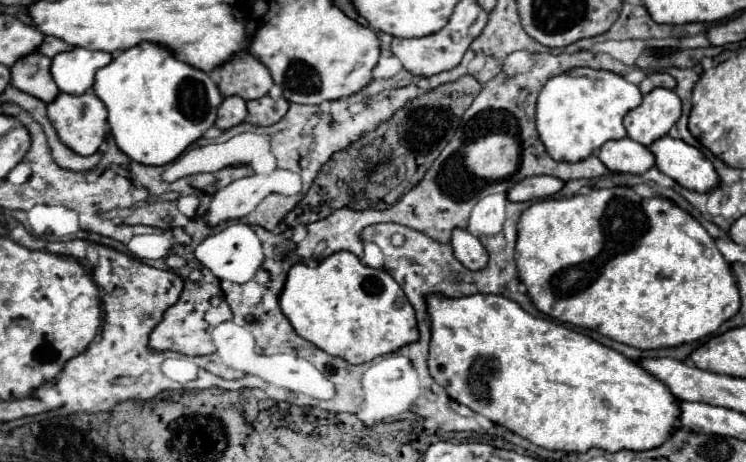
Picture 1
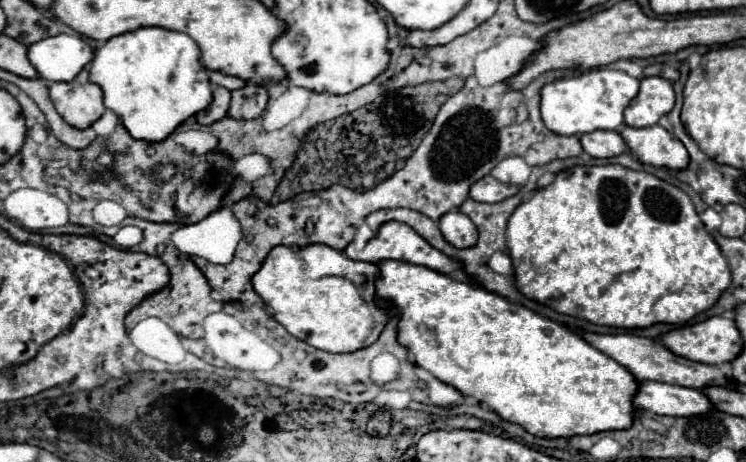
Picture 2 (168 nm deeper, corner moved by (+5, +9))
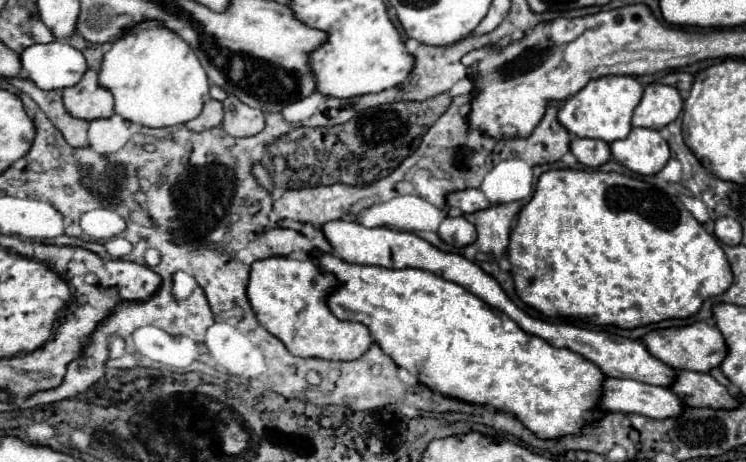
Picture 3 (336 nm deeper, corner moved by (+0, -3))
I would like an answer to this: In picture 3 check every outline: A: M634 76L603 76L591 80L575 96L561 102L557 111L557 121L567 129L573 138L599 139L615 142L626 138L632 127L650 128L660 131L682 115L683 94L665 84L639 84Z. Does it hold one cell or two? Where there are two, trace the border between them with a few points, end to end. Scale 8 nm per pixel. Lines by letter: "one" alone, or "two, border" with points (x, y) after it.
A: two, border (645, 84), (640, 100), (632, 111), (632, 126)

